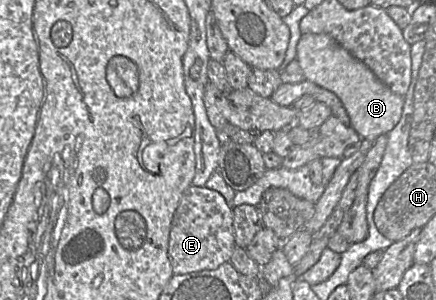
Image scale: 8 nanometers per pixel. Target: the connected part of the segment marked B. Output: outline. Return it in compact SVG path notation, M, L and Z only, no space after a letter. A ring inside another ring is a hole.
M303 34L297 44L296 60L303 70L305 79L333 93L342 101L351 121L351 127L362 137L374 141L382 134L388 134L399 122L405 98L394 93L383 84L360 60L353 57L339 43L327 34Z

